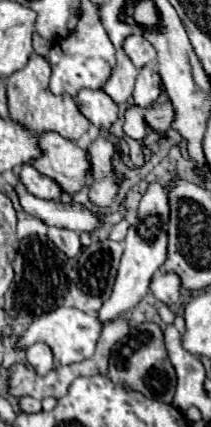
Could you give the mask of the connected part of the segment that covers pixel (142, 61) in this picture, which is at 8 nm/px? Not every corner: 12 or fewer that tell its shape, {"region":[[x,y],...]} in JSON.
{"region":[[129,36],[123,48],[137,68],[155,62],[155,48],[143,36]]}

